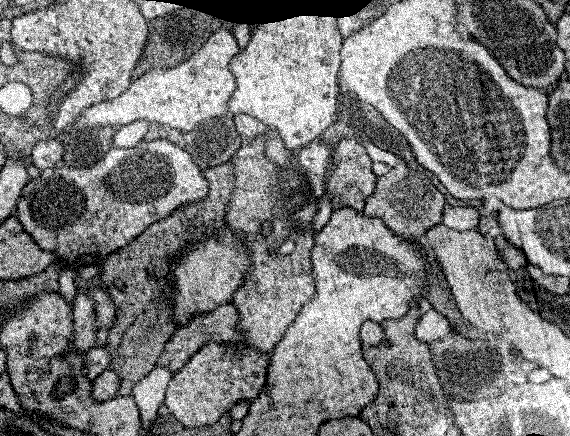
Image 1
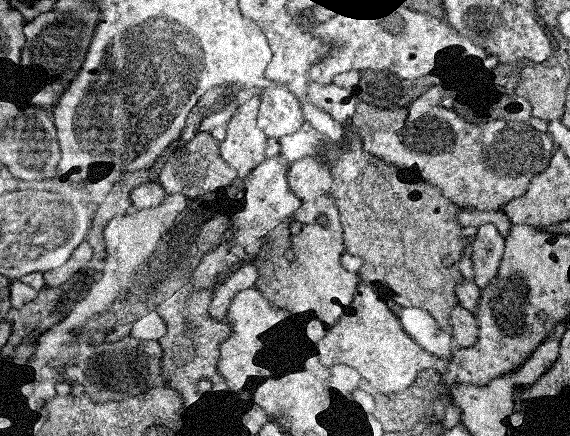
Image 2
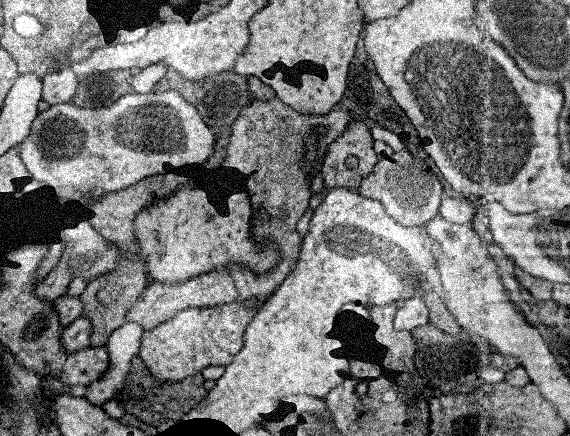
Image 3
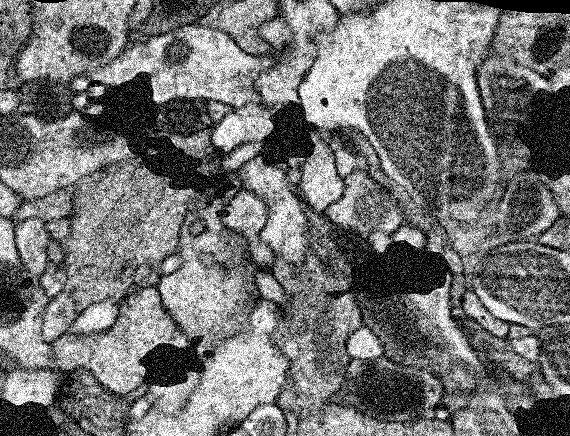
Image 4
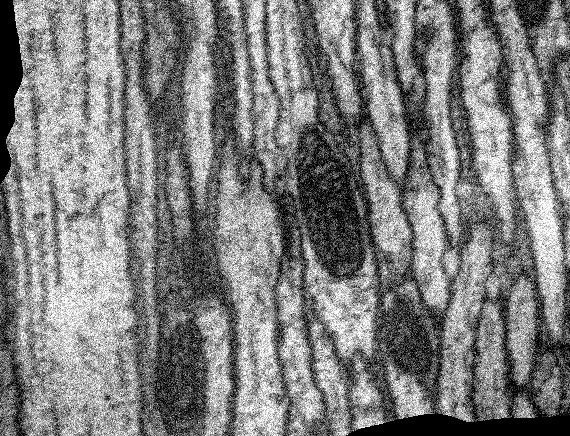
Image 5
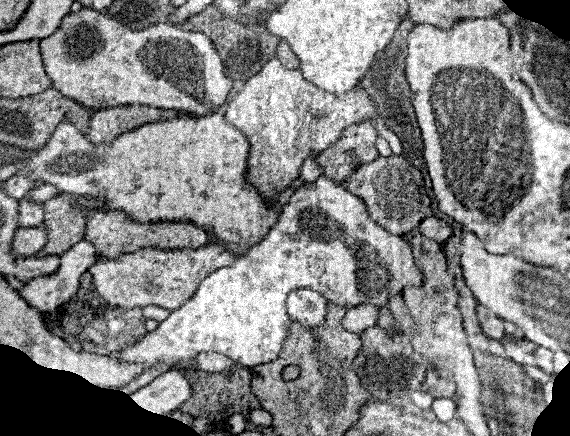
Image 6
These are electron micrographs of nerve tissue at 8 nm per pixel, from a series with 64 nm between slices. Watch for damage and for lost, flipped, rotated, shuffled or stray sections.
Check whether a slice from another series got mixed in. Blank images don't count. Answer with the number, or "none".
5

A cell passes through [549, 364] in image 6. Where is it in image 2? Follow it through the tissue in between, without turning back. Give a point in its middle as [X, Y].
[19, 295]

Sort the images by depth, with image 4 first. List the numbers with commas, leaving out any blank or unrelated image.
4, 2, 1, 3, 6

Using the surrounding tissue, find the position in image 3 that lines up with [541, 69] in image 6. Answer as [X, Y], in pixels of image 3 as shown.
[508, 26]

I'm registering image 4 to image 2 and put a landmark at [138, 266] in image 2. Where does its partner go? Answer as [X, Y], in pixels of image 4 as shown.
[414, 311]

